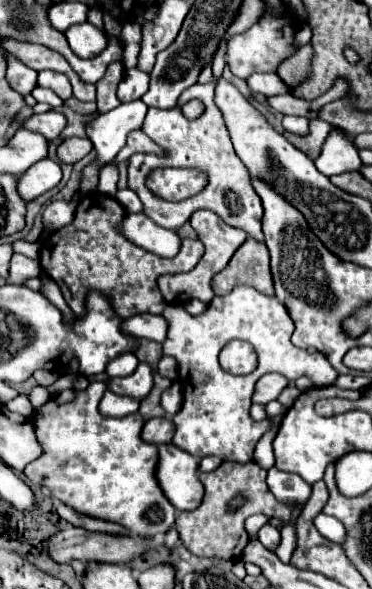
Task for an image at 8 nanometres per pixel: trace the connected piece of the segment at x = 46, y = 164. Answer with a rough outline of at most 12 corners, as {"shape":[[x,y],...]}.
{"shape":[[45,157],[17,181],[19,197],[29,203],[62,179],[56,161]]}

